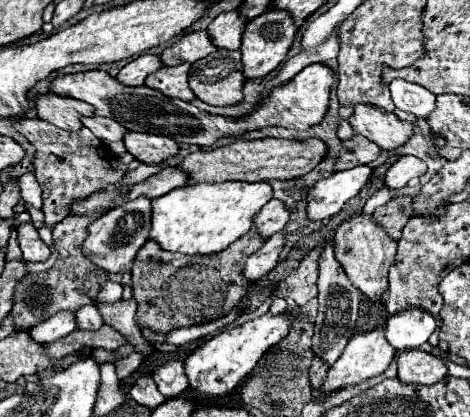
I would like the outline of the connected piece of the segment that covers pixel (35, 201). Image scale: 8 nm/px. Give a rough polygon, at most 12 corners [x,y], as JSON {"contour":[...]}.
{"contour":[[33,174],[19,178],[21,198],[33,208],[43,208],[41,186]]}

